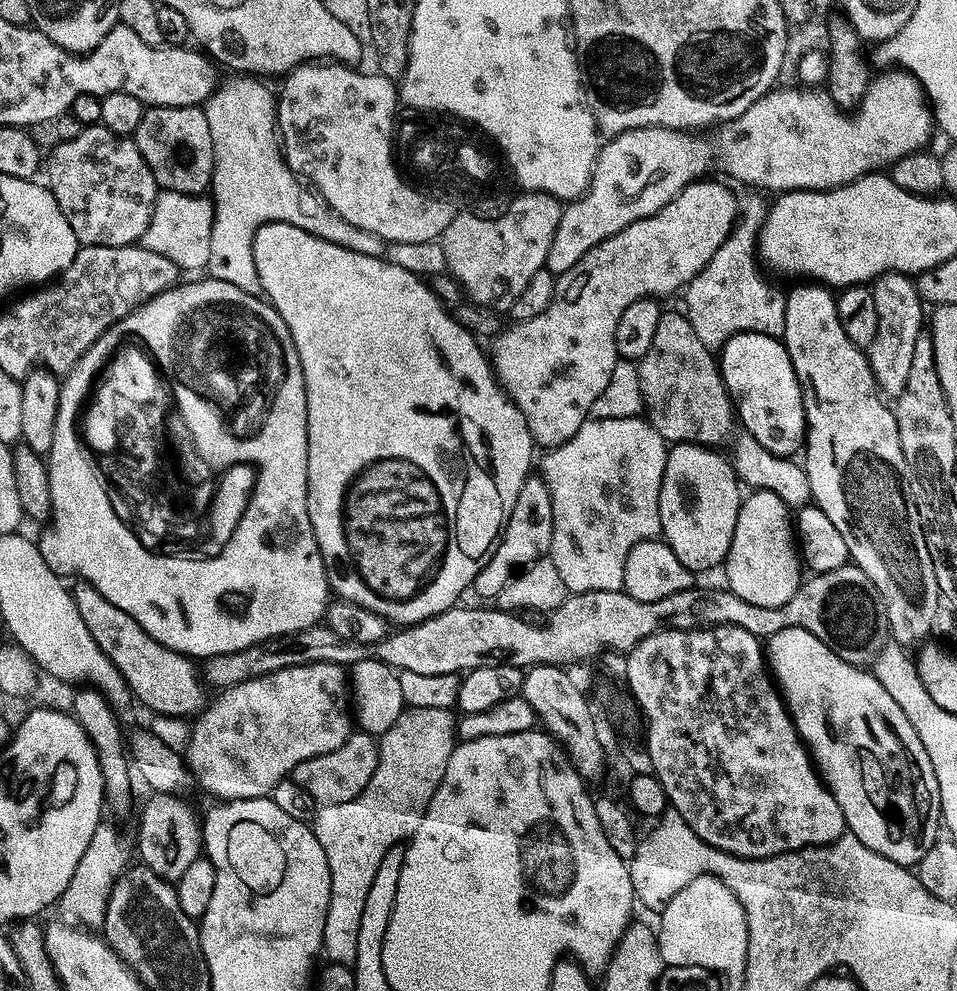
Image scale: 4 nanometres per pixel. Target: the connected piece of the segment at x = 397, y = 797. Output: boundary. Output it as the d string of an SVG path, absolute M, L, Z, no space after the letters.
M408 708L403 711L397 722L387 733L379 737L380 765L370 778L370 786L354 802L346 802L338 806L323 805L319 809L316 820L324 824L324 832L320 836L322 850L326 850L326 862L330 862L330 878L332 879L332 897L330 910L326 918L326 934L324 935L324 952L327 959L334 964L355 965L358 958L358 934L362 914L366 910L366 898L370 898L370 886L374 886L374 878L378 878L378 866L390 854L390 850L401 847L411 840L421 820L434 798L438 794L438 786L446 778L446 766L450 766L450 758L458 747L456 733L457 717L452 717L449 710L418 710Z

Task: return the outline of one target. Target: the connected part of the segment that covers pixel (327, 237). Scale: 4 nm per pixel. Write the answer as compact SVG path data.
M228 80L224 84L223 81L222 87L206 104L210 132L216 132L216 144L220 144L220 152L214 152L215 170L210 189L211 199L216 206L216 217L214 234L210 240L207 275L213 280L230 282L230 286L238 286L238 290L259 297L262 289L260 275L256 269L254 246L258 230L268 224L290 224L296 229L306 230L311 236L353 250L356 254L385 259L390 248L388 241L382 239L380 235L366 231L361 225L346 222L333 211L322 195L309 187L304 188L305 183L289 168L281 141L278 139L278 108L273 103L273 93L271 96L268 92L260 92L259 86L256 85L259 83L244 83L248 84L239 84L236 80Z

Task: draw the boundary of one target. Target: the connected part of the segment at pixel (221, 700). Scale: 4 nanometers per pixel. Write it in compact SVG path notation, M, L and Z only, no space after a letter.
M311 664L305 668L287 668L258 678L254 682L246 682L237 688L221 691L217 696L220 697L217 700L215 697L195 721L186 749L186 764L191 775L200 779L201 786L210 795L221 796L219 799L224 802L271 797L276 787L289 779L296 768L302 766L302 762L334 754L339 748L346 746L346 742L354 735L350 676L338 664Z

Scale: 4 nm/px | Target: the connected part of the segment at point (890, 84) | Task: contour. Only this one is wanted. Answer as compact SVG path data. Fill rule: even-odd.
M888 70L878 75L871 81L868 93L856 111L849 114L839 108L832 101L829 93L824 90L805 90L800 88L784 88L773 90L762 99L750 106L750 110L746 110L746 114L742 114L737 120L730 120L721 123L715 129L716 137L711 140L708 134L693 134L692 132L676 132L673 128L639 128L638 130L630 130L622 133L621 136L611 137L601 147L600 157L596 160L596 168L593 170L592 181L587 192L577 200L571 201L564 209L564 217L558 226L558 230L554 234L554 246L550 246L550 254L546 265L547 271L553 272L558 278L566 275L570 270L574 270L574 266L578 266L578 262L582 262L582 258L586 258L586 254L590 254L590 250L600 248L602 242L606 242L610 238L614 238L618 234L622 234L622 230L626 230L630 226L634 226L634 222L642 222L649 220L652 216L656 216L666 206L670 206L672 200L678 197L689 188L690 185L703 181L704 176L712 167L717 164L724 172L729 172L736 180L741 180L744 184L749 184L752 190L764 192L776 192L775 194L783 194L785 192L828 192L831 188L845 188L848 184L861 180L864 176L883 173L885 170L891 169L892 165L898 163L902 158L913 156L915 152L925 151L929 147L928 143L932 140L932 131L937 131L938 125L933 109L930 107L930 101L920 85L919 80L910 72L903 70Z

